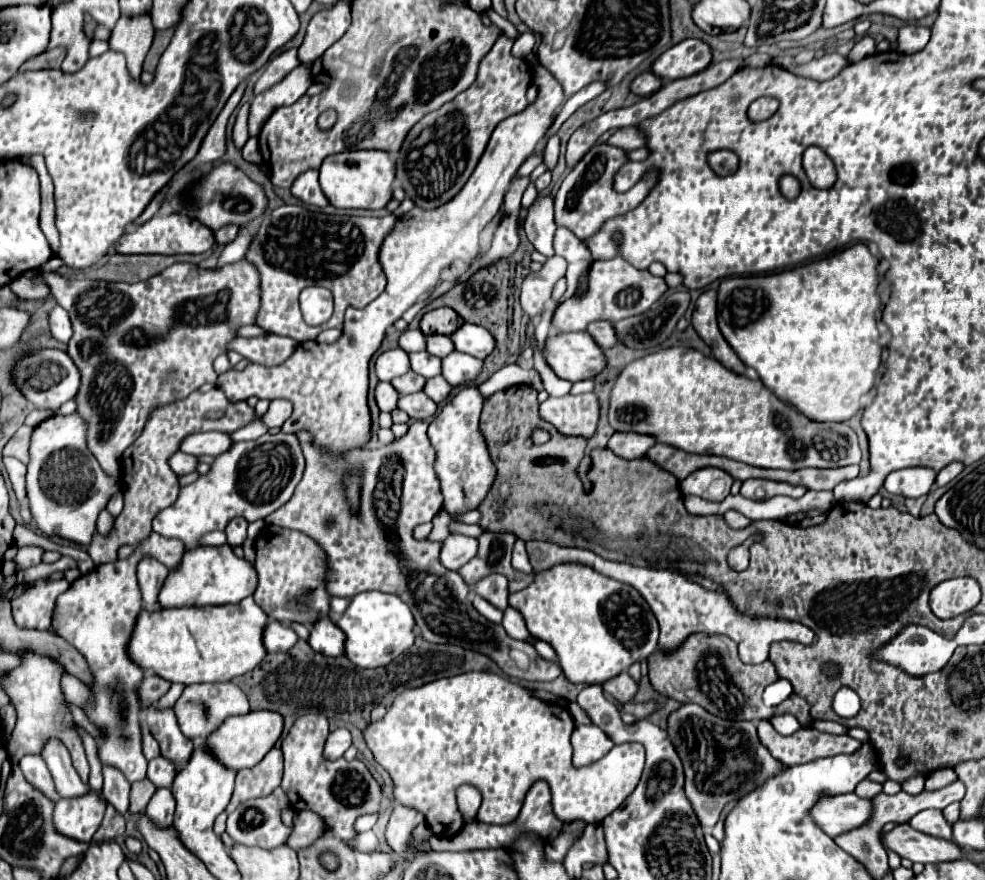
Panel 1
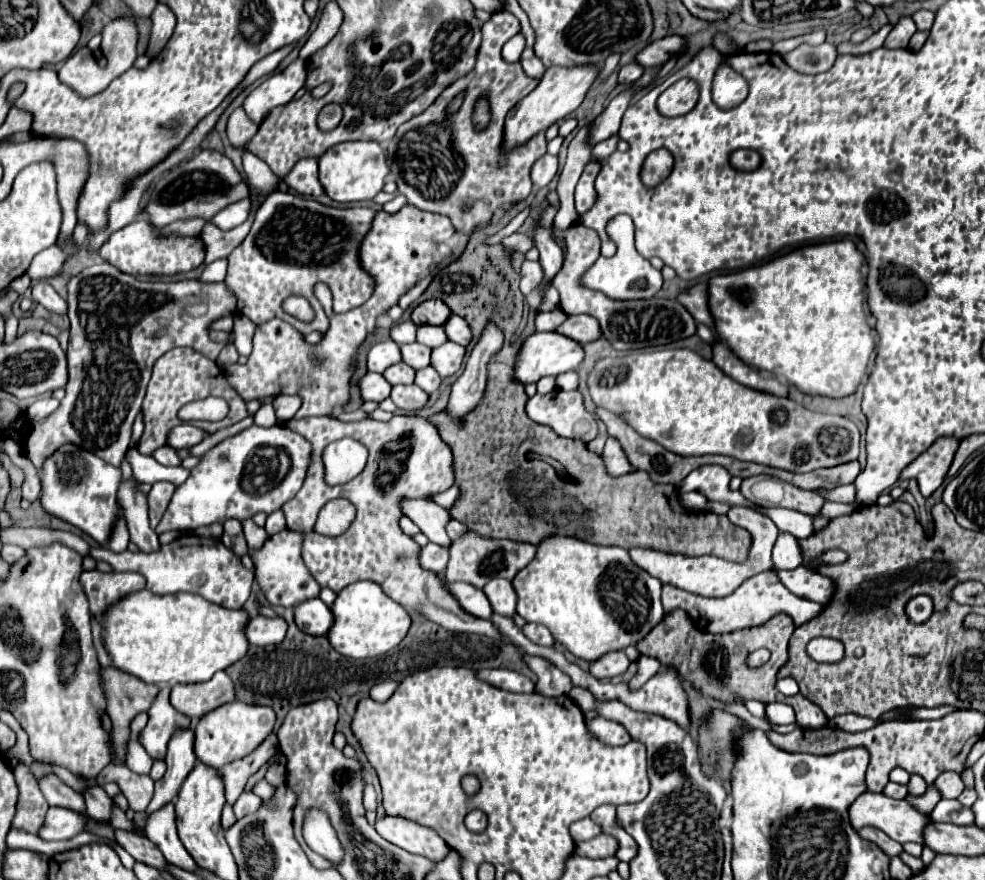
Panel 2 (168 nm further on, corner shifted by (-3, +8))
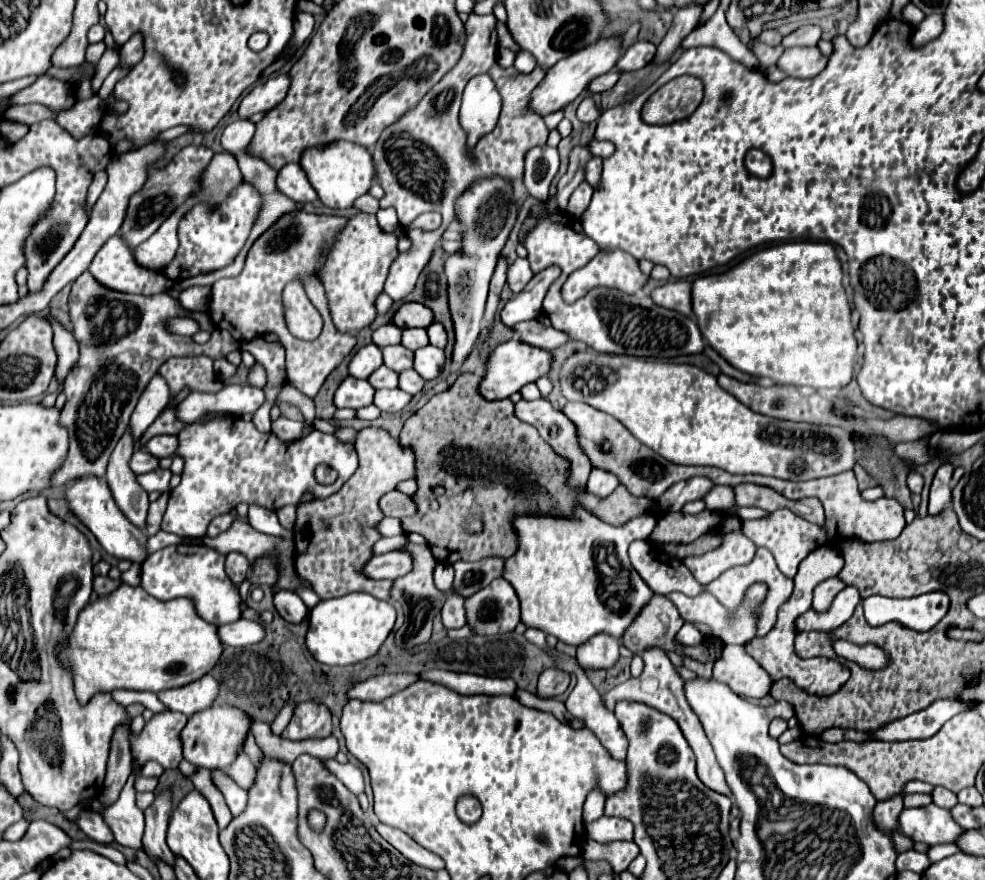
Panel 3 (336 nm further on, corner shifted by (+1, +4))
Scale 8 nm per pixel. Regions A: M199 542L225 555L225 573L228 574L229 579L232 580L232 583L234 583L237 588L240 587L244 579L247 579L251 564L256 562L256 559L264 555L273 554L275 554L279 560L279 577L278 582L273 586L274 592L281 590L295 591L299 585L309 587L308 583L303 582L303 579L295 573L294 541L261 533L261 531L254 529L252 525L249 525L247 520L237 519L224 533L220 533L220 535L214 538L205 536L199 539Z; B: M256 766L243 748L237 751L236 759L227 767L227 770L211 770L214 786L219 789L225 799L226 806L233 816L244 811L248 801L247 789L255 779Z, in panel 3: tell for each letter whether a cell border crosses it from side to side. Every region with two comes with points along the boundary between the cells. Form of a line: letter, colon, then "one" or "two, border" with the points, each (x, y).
A: two, border (225, 555), (232, 551), (239, 552), (249, 560), (250, 564)
B: two, border (225, 770), (234, 781), (246, 790)

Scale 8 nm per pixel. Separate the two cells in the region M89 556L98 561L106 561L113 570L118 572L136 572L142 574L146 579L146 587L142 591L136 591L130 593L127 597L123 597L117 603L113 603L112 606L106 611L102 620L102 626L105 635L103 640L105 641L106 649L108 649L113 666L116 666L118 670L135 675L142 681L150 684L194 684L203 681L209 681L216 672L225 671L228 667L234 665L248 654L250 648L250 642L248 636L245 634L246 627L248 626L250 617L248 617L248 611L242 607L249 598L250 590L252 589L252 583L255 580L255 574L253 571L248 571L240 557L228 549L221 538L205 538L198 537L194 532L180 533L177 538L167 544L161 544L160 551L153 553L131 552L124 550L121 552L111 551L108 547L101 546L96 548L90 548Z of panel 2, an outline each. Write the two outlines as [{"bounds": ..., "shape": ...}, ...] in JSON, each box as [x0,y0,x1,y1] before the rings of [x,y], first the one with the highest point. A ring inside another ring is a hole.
[{"bounds":[89,532,253,609],"shape":[[[194,532],[180,533],[167,544],[161,544],[160,551],[153,553],[111,551],[101,546],[90,548],[89,556],[98,561],[106,561],[118,572],[136,572],[146,579],[146,589],[156,595],[178,594],[181,592],[199,595],[228,609],[240,609],[249,598],[253,571],[248,571],[240,557],[228,549],[221,538],[198,537]]]},{"bounds":[101,588,250,686],"shape":[[[145,588],[113,603],[106,611],[101,625],[104,627],[103,640],[113,666],[146,683],[174,686],[209,681],[216,672],[225,671],[246,656],[250,648],[245,634],[249,620],[248,611],[244,607],[228,609],[187,592],[160,596]]]}]

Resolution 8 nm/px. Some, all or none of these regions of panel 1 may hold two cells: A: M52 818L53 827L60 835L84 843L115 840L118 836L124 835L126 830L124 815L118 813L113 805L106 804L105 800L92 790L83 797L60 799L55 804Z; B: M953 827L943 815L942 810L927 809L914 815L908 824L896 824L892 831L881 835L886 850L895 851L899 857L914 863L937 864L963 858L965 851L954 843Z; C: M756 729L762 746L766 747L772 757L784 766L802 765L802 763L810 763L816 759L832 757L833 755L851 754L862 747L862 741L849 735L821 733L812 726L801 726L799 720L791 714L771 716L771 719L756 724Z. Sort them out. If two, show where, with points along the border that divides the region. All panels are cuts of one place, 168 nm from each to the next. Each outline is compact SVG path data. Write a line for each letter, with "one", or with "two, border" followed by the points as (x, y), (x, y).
A: two, border (106, 804), (102, 820), (92, 834), (92, 841)
B: two, border (907, 824), (922, 832), (951, 840)
C: two, border (769, 720), (770, 724), (784, 735), (791, 734), (802, 726)

